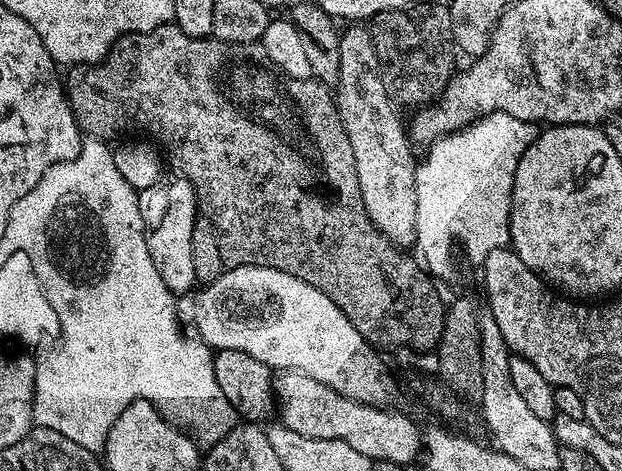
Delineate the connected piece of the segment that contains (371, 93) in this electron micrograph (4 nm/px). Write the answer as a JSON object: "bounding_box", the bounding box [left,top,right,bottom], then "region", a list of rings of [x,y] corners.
{"bounding_box":[335,24,418,248],"region":[[[361,24],[350,26],[353,27],[342,31],[339,44],[339,80],[335,87],[337,111],[345,126],[347,140],[351,140],[355,172],[359,176],[367,216],[371,216],[377,231],[391,245],[409,248],[417,240],[415,180],[418,163],[415,158],[413,162],[414,147],[400,116],[393,111],[395,103],[380,78],[370,31]]]}

